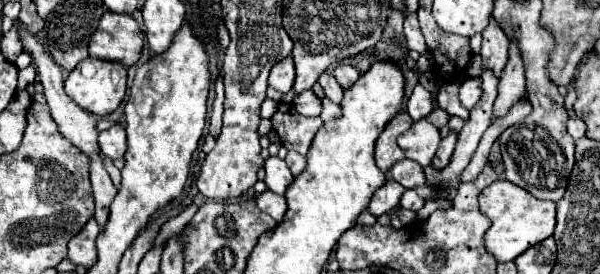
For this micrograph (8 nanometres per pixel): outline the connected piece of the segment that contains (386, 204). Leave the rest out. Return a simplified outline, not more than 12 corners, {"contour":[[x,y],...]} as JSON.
{"contour":[[396,180],[374,192],[366,210],[374,216],[398,206],[402,188]]}

